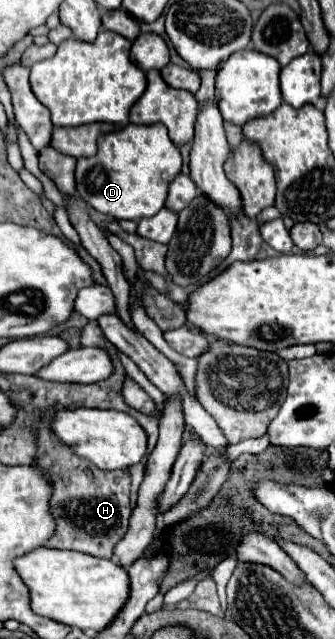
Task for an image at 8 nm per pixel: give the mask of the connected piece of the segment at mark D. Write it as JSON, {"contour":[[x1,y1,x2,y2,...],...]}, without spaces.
{"contour":[[128,124,124,130,102,134,96,156,78,158,76,190,80,198,106,216,116,220,142,220,164,208,166,190,180,168,180,150,170,140,166,126]]}

